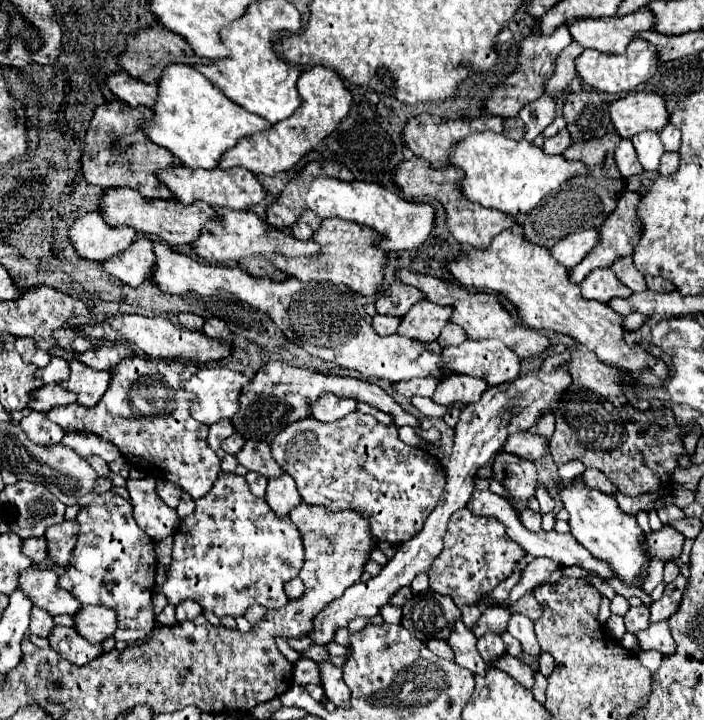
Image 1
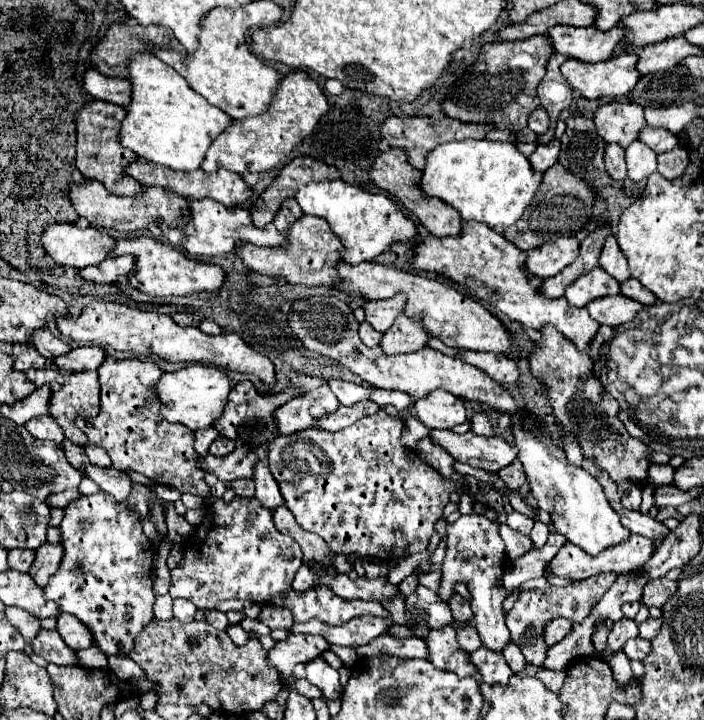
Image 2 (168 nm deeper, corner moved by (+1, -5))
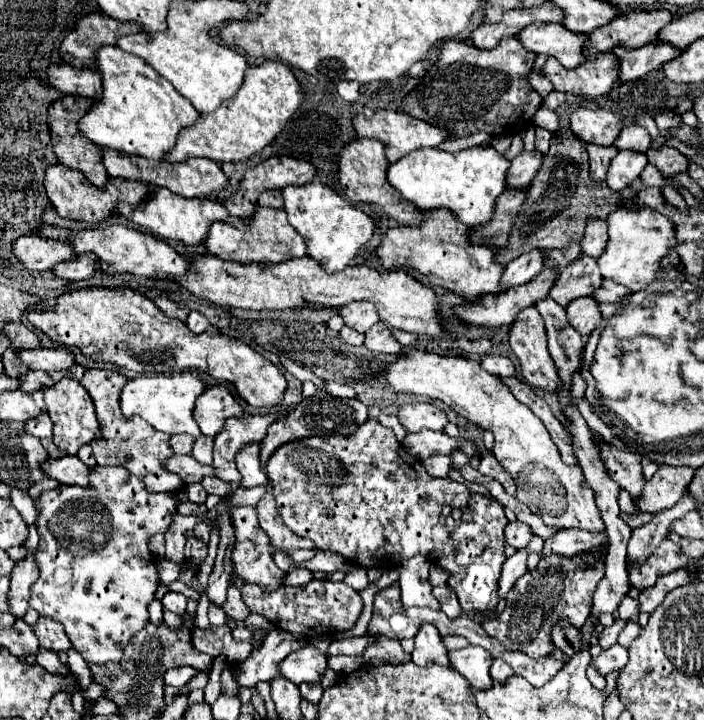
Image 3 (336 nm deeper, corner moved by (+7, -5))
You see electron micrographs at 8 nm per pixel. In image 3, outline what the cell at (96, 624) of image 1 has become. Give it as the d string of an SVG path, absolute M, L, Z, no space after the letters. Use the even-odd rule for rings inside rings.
M39 617L37 623L33 625L33 633L39 639L39 645L43 645L49 651L67 651L71 647L69 637L63 629L63 625L55 619L47 619L47 617Z

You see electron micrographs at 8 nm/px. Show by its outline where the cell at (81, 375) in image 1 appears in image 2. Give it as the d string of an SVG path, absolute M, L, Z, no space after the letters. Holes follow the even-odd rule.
M77 371L71 373L65 385L53 387L53 403L51 403L51 417L63 429L65 437L85 447L87 439L85 433L75 427L77 417L97 417L99 413L99 375L97 371Z

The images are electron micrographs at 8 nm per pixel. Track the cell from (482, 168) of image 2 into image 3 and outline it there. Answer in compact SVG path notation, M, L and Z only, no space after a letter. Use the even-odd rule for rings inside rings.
M471 147L459 153L447 153L441 149L417 149L387 169L387 183L395 187L409 203L419 209L439 209L445 207L453 217L469 227L487 223L495 199L507 189L505 173L509 161L489 147Z

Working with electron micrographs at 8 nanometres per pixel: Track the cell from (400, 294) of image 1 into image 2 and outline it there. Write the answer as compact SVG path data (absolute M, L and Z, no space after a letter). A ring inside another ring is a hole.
M397 293L391 299L377 299L365 303L365 317L377 331L387 331L395 317L405 309L405 293Z

